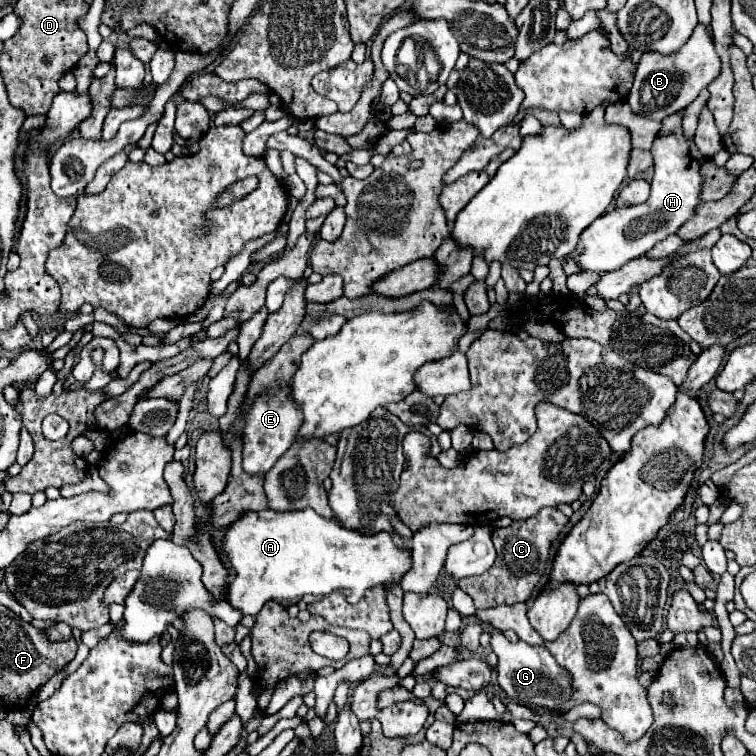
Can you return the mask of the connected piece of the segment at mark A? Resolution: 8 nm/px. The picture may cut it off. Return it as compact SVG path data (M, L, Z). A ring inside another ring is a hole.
M311 508L299 512L261 510L241 514L241 518L227 528L221 550L237 574L229 586L227 602L243 616L257 616L269 600L293 602L305 594L327 596L336 590L351 590L349 600L357 604L367 588L377 584L389 586L393 580L399 582L411 568L409 550L393 546L387 532L363 536L343 528L335 518L321 518ZM251 578L261 578L263 582Z

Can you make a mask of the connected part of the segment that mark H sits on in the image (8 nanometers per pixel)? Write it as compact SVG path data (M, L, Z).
M677 130L669 136L655 138L651 154L655 158L655 174L651 182L651 196L645 204L615 208L599 216L589 228L583 230L581 242L585 248L575 258L583 272L611 272L625 266L629 260L643 256L669 234L675 234L677 228L693 216L695 206L699 204L701 176L699 166L705 162L693 140L683 136L683 130Z

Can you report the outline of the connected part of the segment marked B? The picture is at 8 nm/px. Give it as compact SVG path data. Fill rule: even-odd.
M699 24L691 38L681 46L681 50L669 56L643 52L635 70L635 80L633 88L629 90L627 104L637 116L661 122L665 116L683 110L683 106L689 106L699 96L699 92L719 76L719 68L721 60L713 48L713 38L709 36L707 28Z

